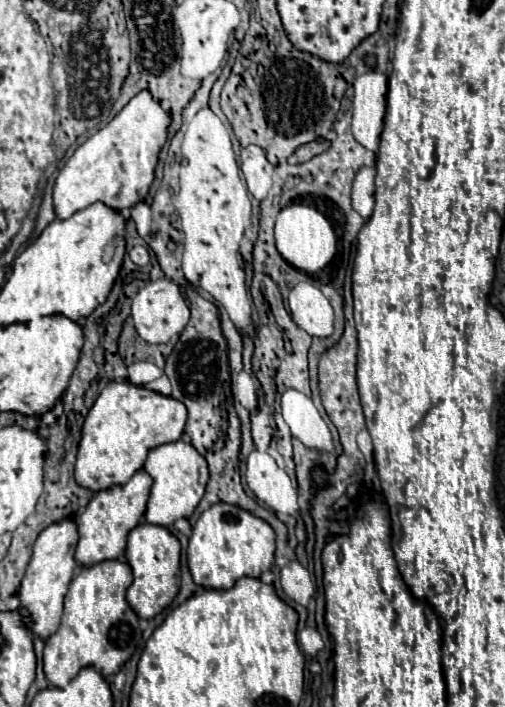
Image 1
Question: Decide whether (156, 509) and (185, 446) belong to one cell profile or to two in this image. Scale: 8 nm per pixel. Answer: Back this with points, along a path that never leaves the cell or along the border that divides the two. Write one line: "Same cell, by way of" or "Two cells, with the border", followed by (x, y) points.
Same cell, by way of (162, 471)

